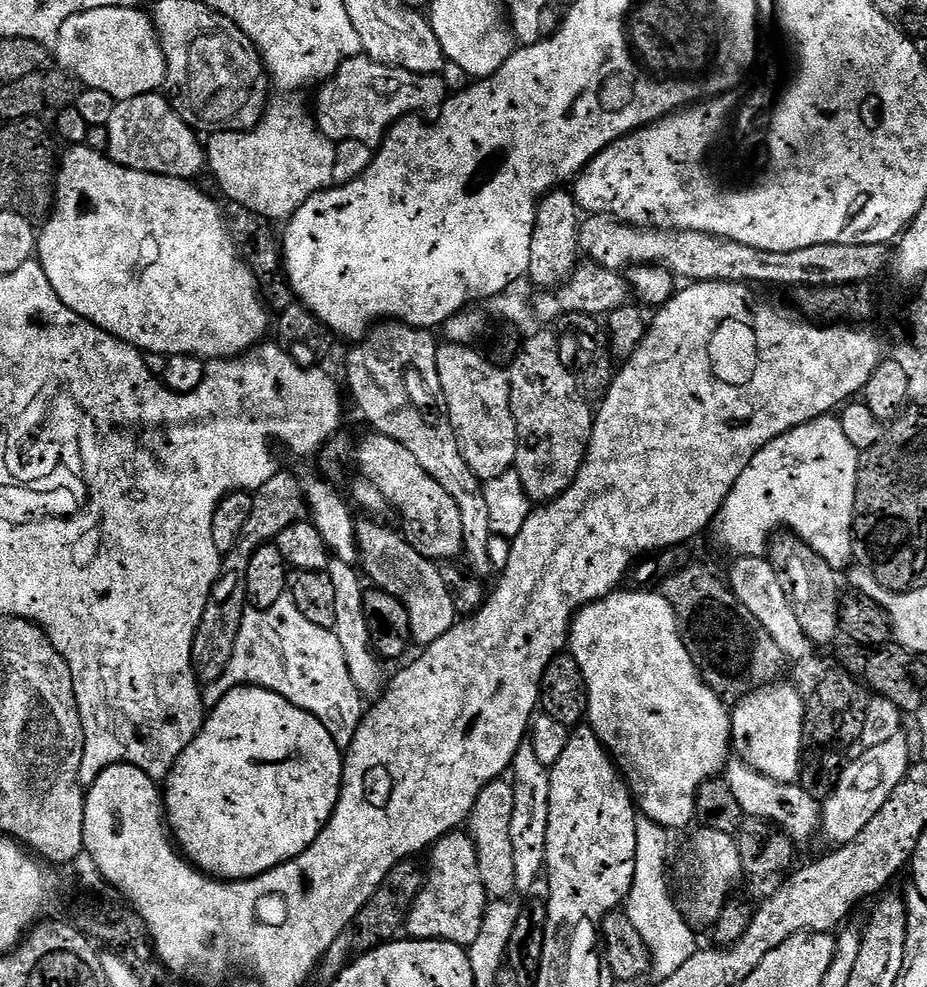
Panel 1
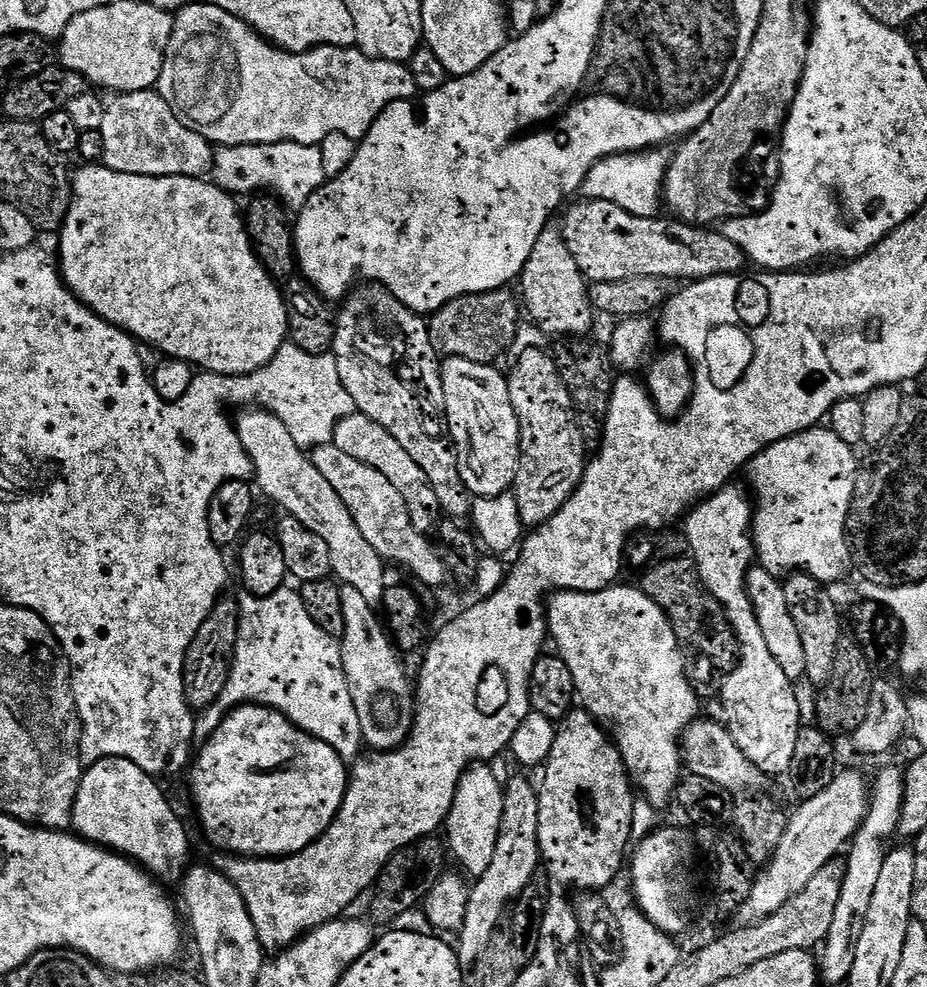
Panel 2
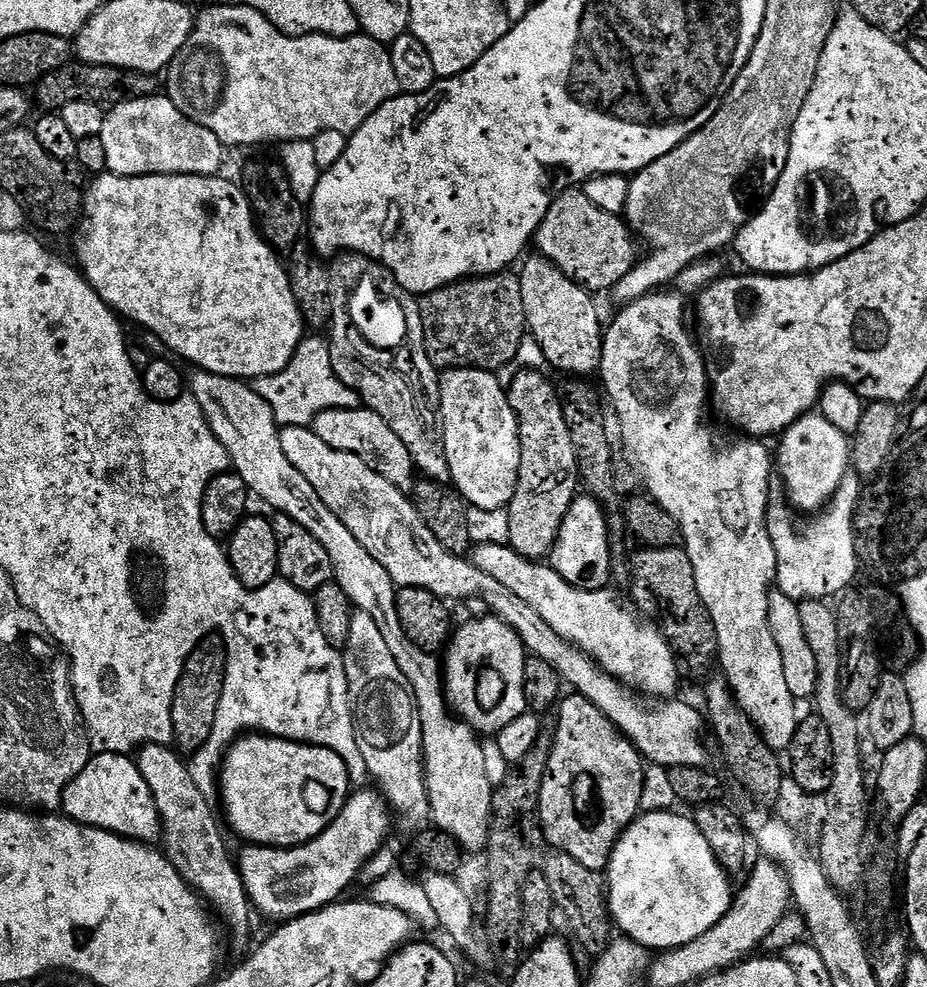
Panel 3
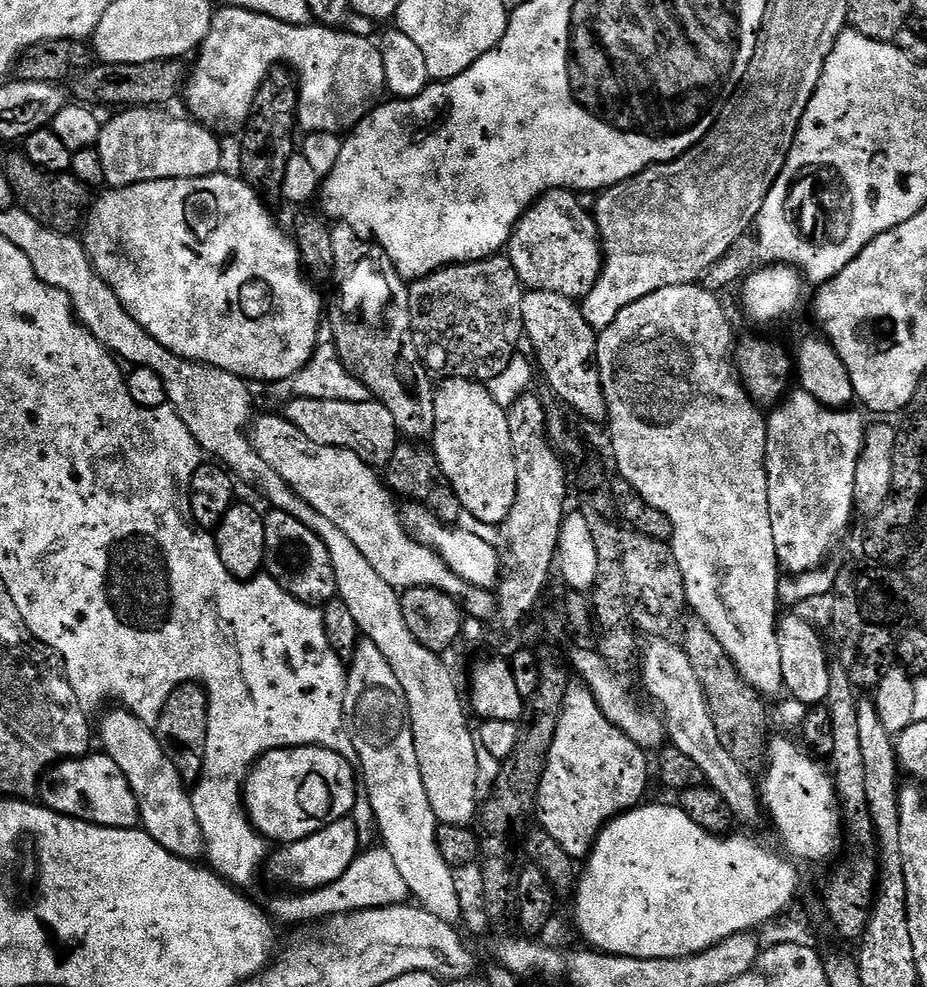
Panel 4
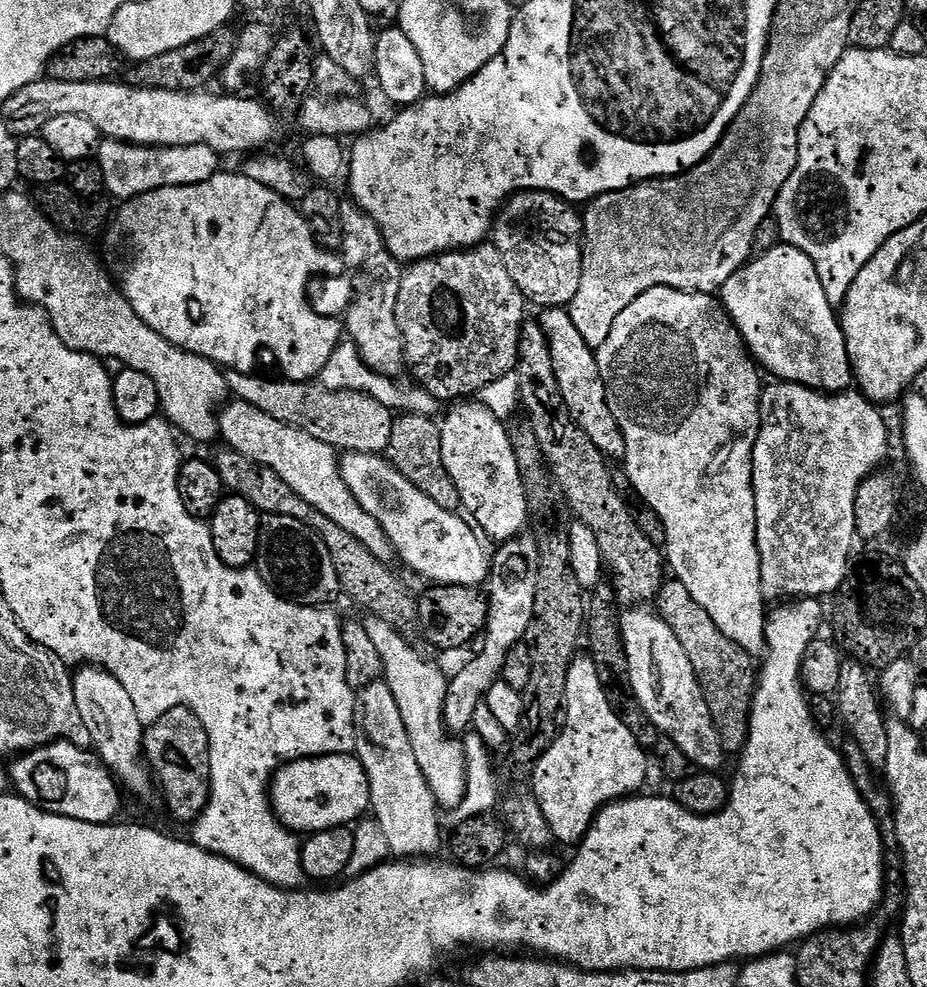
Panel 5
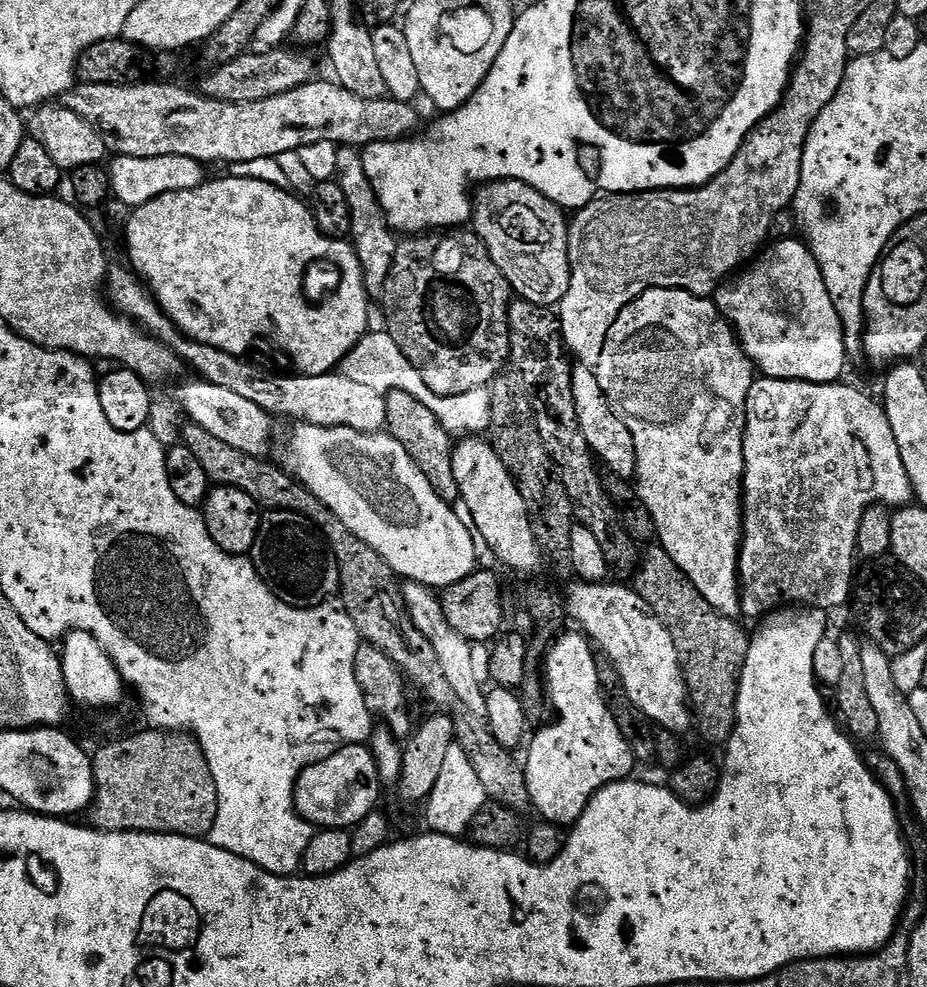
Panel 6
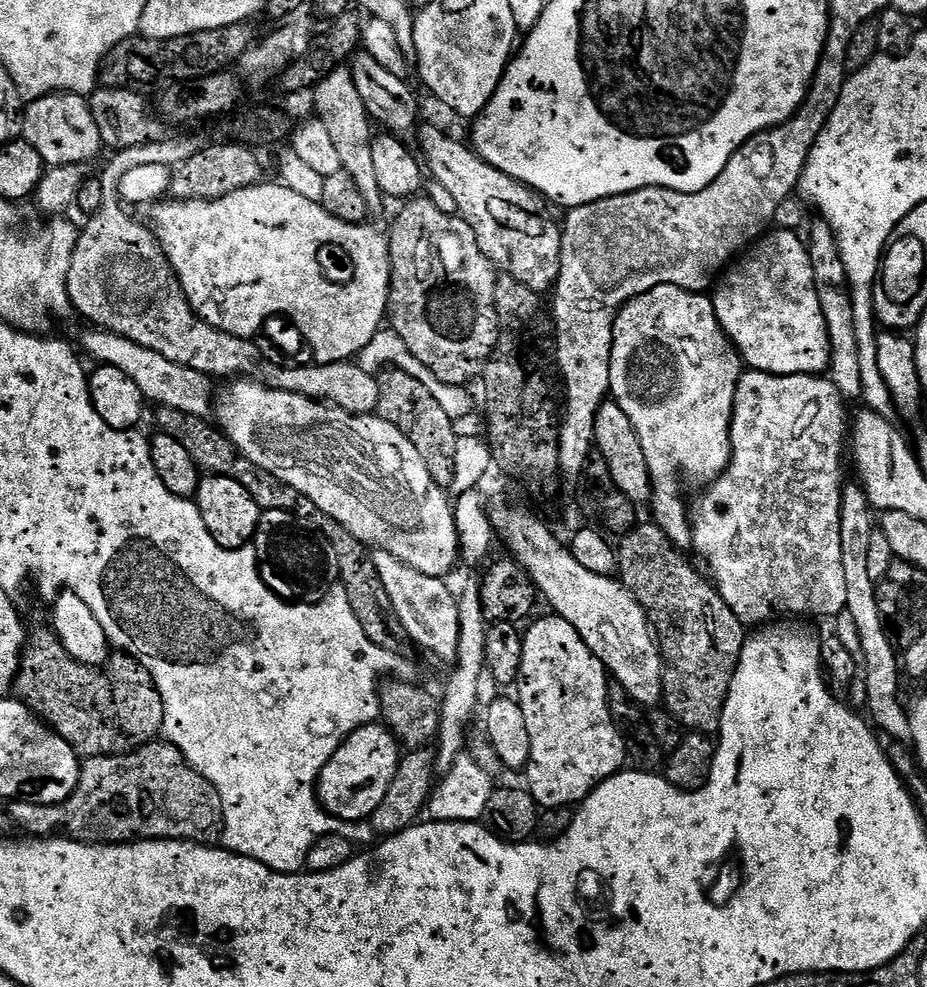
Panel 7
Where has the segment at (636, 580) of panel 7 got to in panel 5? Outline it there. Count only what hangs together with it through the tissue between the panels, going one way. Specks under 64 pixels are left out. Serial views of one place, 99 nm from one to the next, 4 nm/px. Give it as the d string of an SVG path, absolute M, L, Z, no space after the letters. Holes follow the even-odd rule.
M665 579L660 588L659 604L658 615L664 619L666 626L670 626L670 630L674 630L674 638L682 642L686 658L690 658L690 666L694 666L694 674L700 683L704 701L725 753L743 752L748 740L748 719L752 713L752 696L756 693L758 679L754 664L752 668L753 657L742 646L730 642L730 638L726 638L726 634L722 634L718 626L714 626L714 618L710 618L710 614L706 614L706 610L702 610L702 606L694 602L690 590L686 590L680 580Z

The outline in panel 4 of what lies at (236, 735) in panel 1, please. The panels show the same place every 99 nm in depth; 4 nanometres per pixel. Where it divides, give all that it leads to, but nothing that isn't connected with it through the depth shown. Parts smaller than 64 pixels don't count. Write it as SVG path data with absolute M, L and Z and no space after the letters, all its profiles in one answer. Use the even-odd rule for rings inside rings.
M274 748L264 753L253 763L242 789L244 810L257 832L265 840L277 840L277 845L283 846L321 832L327 824L351 817L352 807L356 804L358 776L353 765L351 768L344 760L347 759L341 753L331 752L329 748Z

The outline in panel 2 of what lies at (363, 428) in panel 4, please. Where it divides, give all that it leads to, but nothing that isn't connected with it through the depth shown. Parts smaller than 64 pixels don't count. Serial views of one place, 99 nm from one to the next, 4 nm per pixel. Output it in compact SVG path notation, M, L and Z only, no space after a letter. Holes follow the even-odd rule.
M355 412L350 418L346 418L338 424L334 430L332 443L338 446L338 450L350 454L350 458L358 458L358 462L366 462L366 466L374 466L378 474L382 474L392 485L398 494L402 494L402 502L406 502L406 510L410 514L410 522L419 532L431 533L439 525L442 519L438 494L434 486L430 486L430 478L422 471L422 466L402 450L402 445L398 443L398 438L390 434L378 422L366 418L360 412Z

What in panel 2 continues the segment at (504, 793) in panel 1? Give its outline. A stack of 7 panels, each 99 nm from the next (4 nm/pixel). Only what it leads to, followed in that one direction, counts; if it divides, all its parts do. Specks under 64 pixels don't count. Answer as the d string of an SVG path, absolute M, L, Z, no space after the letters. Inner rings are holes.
M484 762L469 768L458 786L454 806L446 821L446 833L448 832L446 844L455 863L457 860L469 877L475 878L486 874L486 870L490 870L494 862L494 852L498 846L498 834L502 826L504 790L505 785L494 778L491 767Z

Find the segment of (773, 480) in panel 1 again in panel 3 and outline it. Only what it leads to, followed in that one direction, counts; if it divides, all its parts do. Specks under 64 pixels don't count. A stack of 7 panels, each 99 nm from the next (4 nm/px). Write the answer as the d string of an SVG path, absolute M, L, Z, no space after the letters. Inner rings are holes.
M849 474L842 478L842 486L823 509L804 529L796 525L793 509L783 499L773 499L768 506L768 529L776 555L775 587L786 598L827 601L849 591L856 576L856 507L862 495L861 477ZM793 516L793 517L792 517ZM817 519L817 520L816 520Z

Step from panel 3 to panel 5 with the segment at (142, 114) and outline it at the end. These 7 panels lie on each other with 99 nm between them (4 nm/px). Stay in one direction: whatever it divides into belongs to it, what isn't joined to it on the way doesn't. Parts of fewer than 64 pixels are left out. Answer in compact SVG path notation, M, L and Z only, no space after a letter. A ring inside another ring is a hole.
M105 139L101 143L98 162L102 166L107 195L117 196L120 202L133 200L159 188L181 188L201 184L221 171L221 157L210 146L174 146L147 148L141 144L127 144L121 140Z

